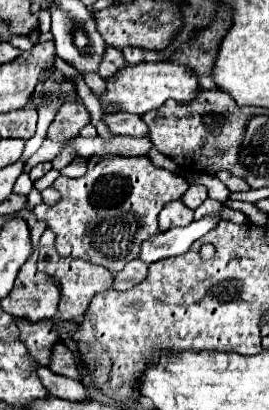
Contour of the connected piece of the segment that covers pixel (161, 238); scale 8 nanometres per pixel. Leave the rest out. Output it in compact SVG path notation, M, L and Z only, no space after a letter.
M211 213L193 221L187 227L175 227L169 233L157 233L153 235L153 239L149 239L149 243L145 243L145 247L141 247L139 259L145 263L155 263L167 257L187 253L191 245L203 235L207 235L211 229L215 229L219 221L221 221L219 213Z

